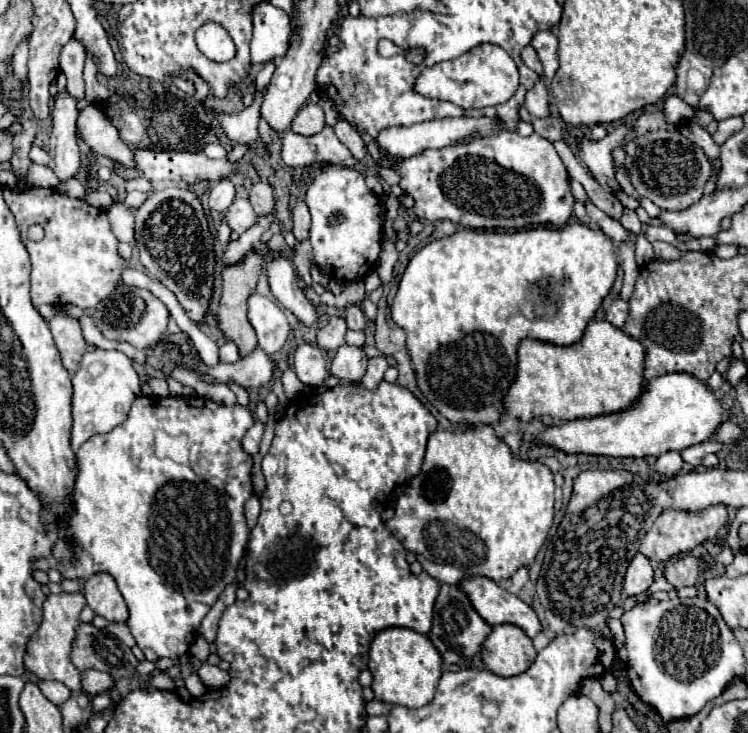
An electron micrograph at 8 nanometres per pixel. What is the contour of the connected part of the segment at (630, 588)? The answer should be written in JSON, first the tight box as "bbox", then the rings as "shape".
{"bbox":[622,554,654,596],"shape":[[[636,554],[632,558],[632,562],[628,564],[624,582],[622,582],[622,590],[626,596],[638,596],[642,592],[646,592],[646,588],[654,582],[654,570],[650,560],[644,554]]]}

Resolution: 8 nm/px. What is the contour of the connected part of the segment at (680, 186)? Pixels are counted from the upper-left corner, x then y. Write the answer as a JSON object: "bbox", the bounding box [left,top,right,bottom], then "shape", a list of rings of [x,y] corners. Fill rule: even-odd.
{"bbox":[626,130,712,210],"shape":[[[654,130],[632,138],[626,146],[626,174],[640,196],[652,200],[660,210],[684,210],[704,196],[704,186],[712,174],[712,162],[704,150],[692,144],[678,130]]]}

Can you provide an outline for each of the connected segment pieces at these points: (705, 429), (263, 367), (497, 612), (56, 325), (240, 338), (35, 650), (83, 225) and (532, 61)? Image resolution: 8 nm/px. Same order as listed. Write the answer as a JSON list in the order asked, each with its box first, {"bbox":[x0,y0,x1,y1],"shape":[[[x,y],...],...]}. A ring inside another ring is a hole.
[{"bbox":[538,372,728,456],"shape":[[[670,372],[656,380],[646,380],[644,390],[632,406],[620,412],[594,418],[578,418],[546,428],[538,440],[568,454],[602,454],[602,456],[660,456],[668,450],[684,450],[706,442],[714,436],[728,412],[716,398],[716,392],[700,378],[688,372]]]},{"bbox":[200,348,276,388],"shape":[[[256,348],[248,358],[240,358],[234,364],[220,362],[218,366],[212,366],[212,368],[206,364],[200,364],[200,366],[204,366],[204,370],[208,370],[210,374],[216,374],[220,382],[226,384],[228,380],[234,380],[244,388],[260,388],[268,384],[276,368],[274,358],[266,354],[262,348]]]},{"bbox":[460,578,542,638],"shape":[[[472,578],[462,580],[460,586],[468,590],[468,598],[472,598],[472,606],[476,606],[478,614],[490,624],[516,624],[530,638],[542,632],[542,624],[532,606],[522,602],[518,596],[500,588],[490,578]]]},{"bbox":[50,314,86,374],"shape":[[[58,314],[50,320],[50,330],[52,330],[54,342],[60,350],[64,368],[70,374],[74,374],[80,366],[84,352],[86,352],[86,340],[82,336],[82,328],[80,328],[78,320],[72,320],[64,314]]]},{"bbox":[216,252,266,356],"shape":[[[260,252],[260,254],[250,254],[248,258],[244,258],[244,262],[240,266],[228,266],[224,268],[222,272],[222,298],[220,298],[220,304],[218,304],[218,312],[216,312],[216,320],[218,320],[218,330],[238,346],[238,352],[240,356],[248,356],[258,344],[256,344],[256,332],[252,330],[248,318],[246,318],[246,300],[248,296],[254,292],[256,288],[256,282],[258,282],[258,274],[260,274],[260,268],[266,260],[266,254]]]},{"bbox":[24,592,86,692],"shape":[[[60,592],[60,594],[48,594],[44,600],[44,614],[42,614],[42,622],[36,630],[36,634],[28,640],[28,648],[24,654],[24,666],[26,670],[34,672],[36,676],[44,678],[44,680],[58,680],[64,682],[72,692],[82,690],[80,682],[80,672],[76,670],[76,666],[72,666],[70,660],[70,650],[72,650],[72,642],[76,636],[76,626],[80,624],[80,612],[86,606],[84,596],[80,592],[76,594],[68,594],[68,592]]]},{"bbox":[4,188,126,310],"shape":[[[4,188],[4,200],[16,218],[20,238],[32,260],[30,294],[34,306],[76,304],[92,310],[120,284],[120,272],[126,268],[126,262],[118,256],[118,238],[112,234],[104,210],[84,200],[68,198],[56,188]],[[32,224],[44,226],[46,236],[42,242],[28,240],[28,226]]]},{"bbox":[522,46,544,76],"shape":[[[528,46],[528,48],[522,50],[522,60],[524,60],[524,64],[526,64],[528,68],[532,68],[538,76],[544,74],[544,72],[542,72],[542,64],[540,64],[540,60],[538,60],[538,56],[536,56],[536,50],[534,50],[532,46]]]}]

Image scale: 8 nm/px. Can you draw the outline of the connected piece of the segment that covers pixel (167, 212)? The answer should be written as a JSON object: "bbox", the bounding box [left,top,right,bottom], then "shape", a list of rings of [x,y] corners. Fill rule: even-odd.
{"bbox":[136,186,214,322],"shape":[[[178,186],[152,194],[136,212],[136,242],[142,264],[174,292],[190,320],[202,322],[212,296],[214,250],[200,200]]]}

